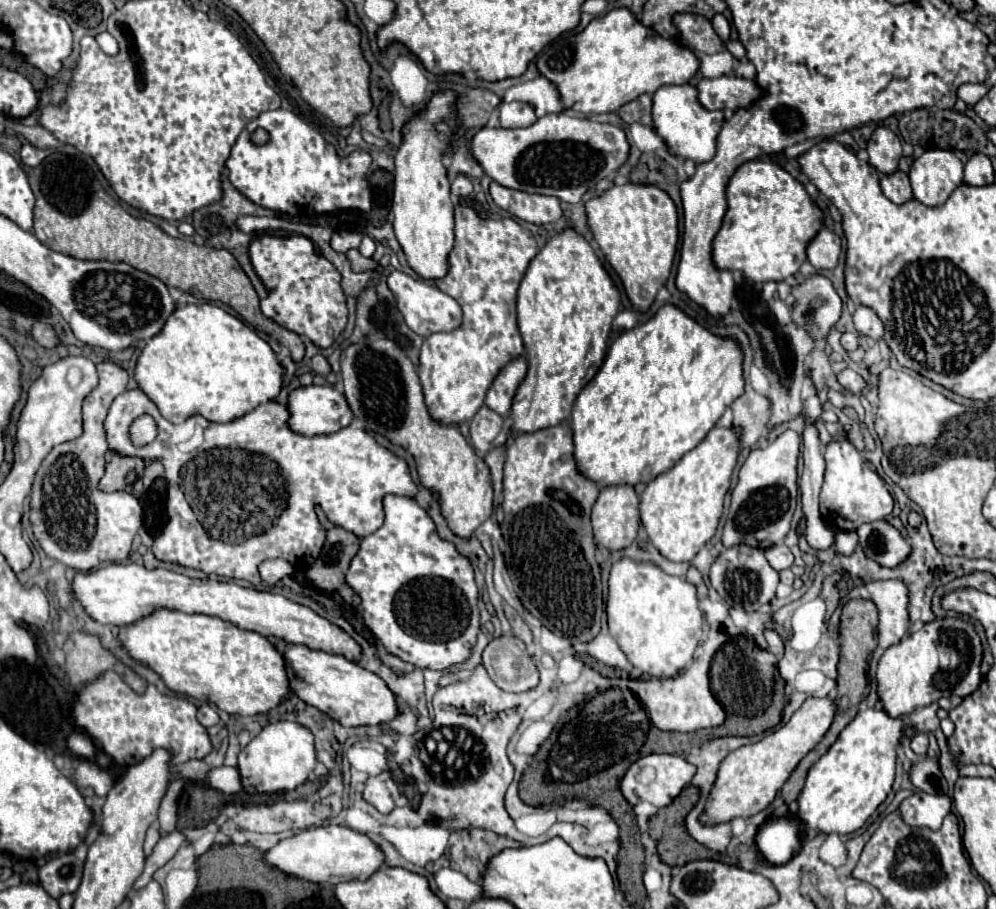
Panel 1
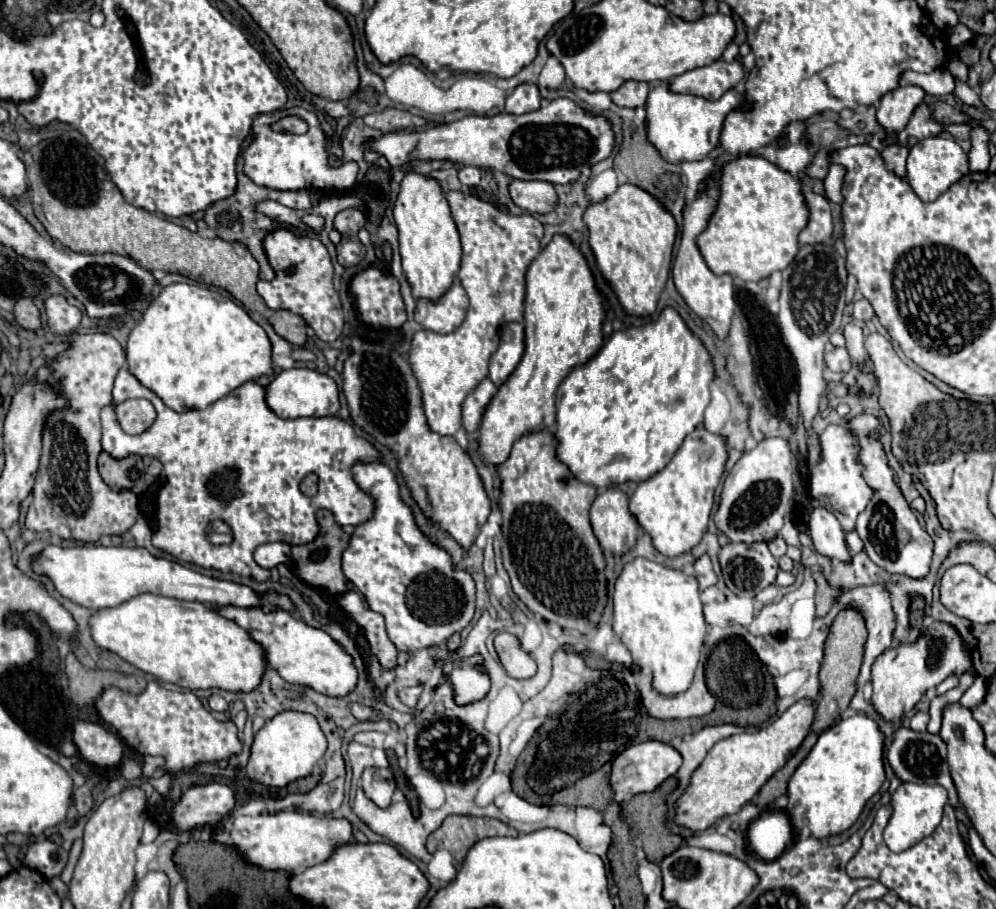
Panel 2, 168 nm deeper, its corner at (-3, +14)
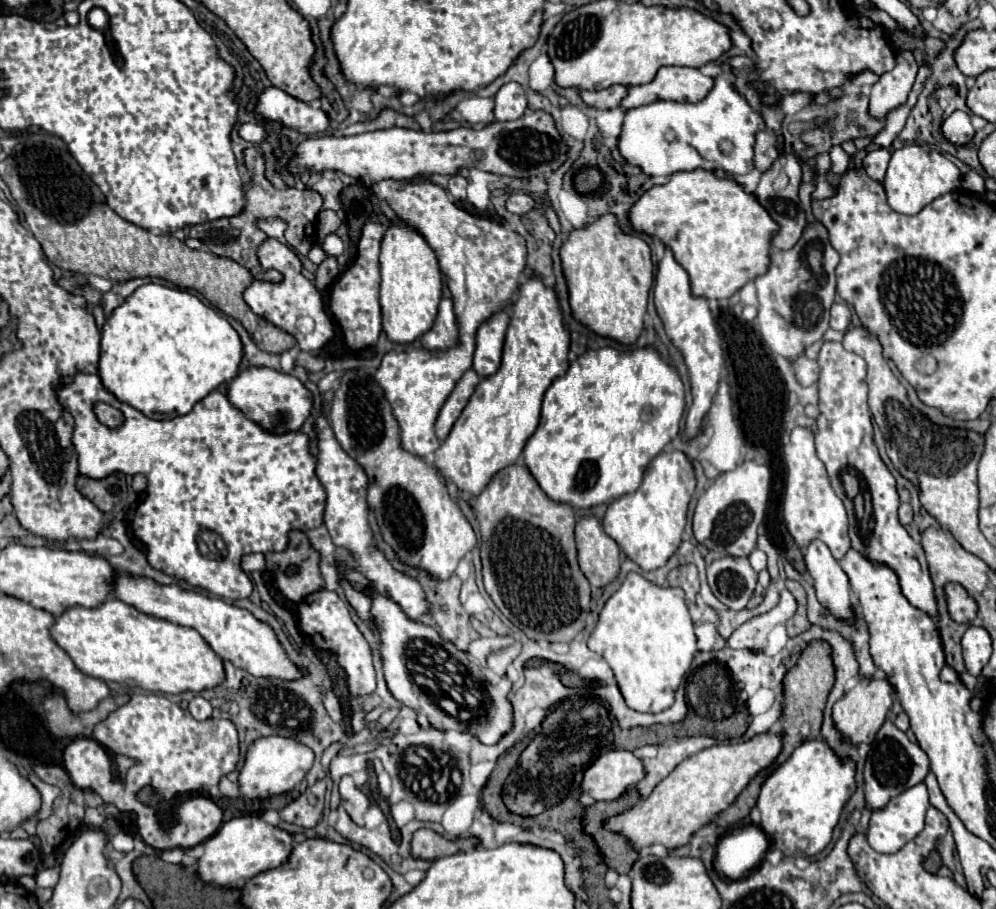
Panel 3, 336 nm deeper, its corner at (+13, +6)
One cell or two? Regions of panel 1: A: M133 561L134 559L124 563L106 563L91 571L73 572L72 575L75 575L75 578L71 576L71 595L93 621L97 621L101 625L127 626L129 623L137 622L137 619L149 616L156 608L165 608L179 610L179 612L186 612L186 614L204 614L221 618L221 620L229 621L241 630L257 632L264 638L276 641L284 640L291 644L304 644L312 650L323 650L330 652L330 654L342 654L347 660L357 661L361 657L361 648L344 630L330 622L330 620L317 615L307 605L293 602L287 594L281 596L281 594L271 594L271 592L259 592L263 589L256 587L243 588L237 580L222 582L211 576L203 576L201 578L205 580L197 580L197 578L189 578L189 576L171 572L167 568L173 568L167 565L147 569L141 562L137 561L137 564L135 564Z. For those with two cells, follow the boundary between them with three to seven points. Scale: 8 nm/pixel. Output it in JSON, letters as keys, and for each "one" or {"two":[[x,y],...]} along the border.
{"A":"one"}

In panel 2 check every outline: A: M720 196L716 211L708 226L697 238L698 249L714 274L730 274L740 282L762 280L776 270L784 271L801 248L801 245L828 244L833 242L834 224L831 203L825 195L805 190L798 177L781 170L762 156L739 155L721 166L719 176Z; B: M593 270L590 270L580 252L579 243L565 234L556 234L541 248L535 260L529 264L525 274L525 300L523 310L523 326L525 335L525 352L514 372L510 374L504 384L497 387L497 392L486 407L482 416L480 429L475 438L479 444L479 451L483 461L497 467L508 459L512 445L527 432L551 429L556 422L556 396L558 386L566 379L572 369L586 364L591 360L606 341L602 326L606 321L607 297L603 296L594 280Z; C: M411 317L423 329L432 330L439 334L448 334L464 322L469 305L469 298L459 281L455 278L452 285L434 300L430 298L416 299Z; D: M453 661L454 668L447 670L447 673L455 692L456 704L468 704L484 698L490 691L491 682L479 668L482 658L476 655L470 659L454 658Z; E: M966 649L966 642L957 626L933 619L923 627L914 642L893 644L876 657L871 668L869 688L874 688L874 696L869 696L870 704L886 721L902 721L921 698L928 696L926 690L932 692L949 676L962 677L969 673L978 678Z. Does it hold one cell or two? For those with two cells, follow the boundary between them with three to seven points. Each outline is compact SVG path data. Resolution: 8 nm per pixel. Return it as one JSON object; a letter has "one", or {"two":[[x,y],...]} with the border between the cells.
{"A":{"two":[[805,190],[804,197],[808,207],[808,219],[798,235],[798,243],[800,245]]},"B":"one","C":"one","D":"one","E":"one"}

